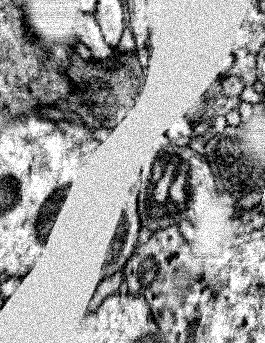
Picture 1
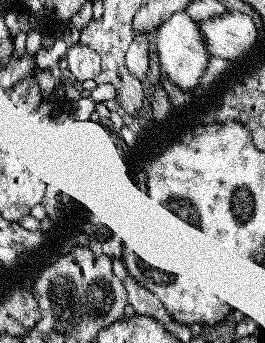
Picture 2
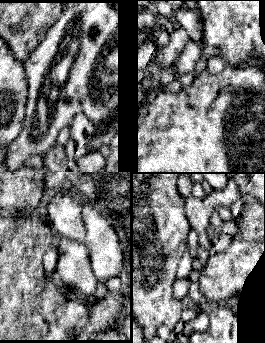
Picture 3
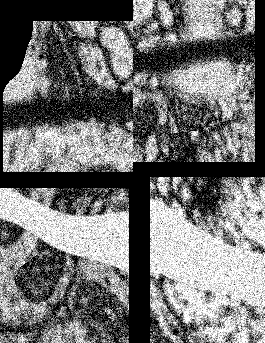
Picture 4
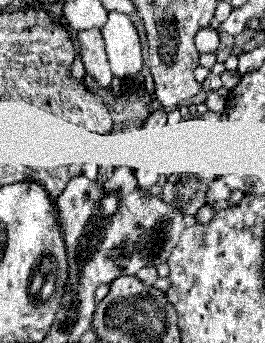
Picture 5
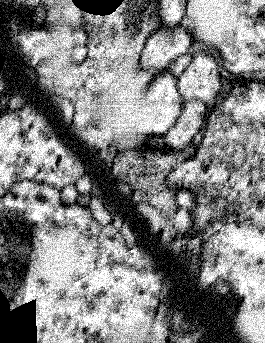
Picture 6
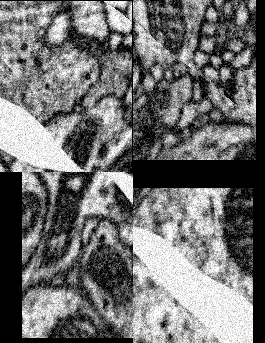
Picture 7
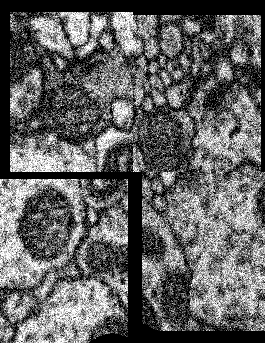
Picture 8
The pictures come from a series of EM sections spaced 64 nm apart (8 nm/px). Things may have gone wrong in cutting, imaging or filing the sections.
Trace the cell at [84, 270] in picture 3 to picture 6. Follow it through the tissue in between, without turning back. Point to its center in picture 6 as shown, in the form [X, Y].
[194, 114]

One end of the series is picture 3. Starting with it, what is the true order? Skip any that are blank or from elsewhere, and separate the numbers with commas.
3, 7, 5, 6, 2, 1, 8, 4

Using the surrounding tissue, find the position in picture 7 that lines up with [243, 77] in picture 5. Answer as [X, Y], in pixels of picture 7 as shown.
[238, 72]

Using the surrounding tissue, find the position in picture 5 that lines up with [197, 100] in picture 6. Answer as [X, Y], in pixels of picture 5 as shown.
[82, 27]

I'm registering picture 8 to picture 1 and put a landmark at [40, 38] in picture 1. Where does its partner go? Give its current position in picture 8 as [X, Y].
[24, 60]

